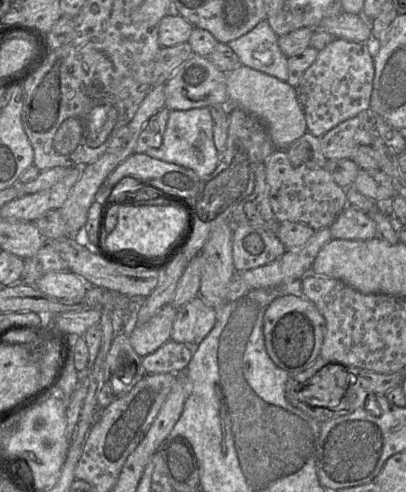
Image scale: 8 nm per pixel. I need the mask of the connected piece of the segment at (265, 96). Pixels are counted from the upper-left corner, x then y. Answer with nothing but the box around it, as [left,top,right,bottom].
[226,65,307,150]

